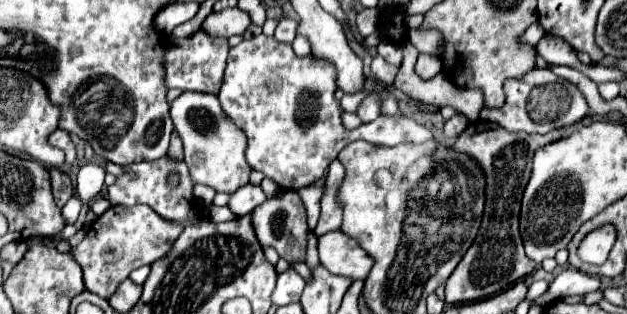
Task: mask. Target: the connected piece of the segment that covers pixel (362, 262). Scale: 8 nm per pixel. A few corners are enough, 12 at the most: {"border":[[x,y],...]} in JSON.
{"border":[[341,231],[319,237],[321,265],[367,279],[371,257]]}

